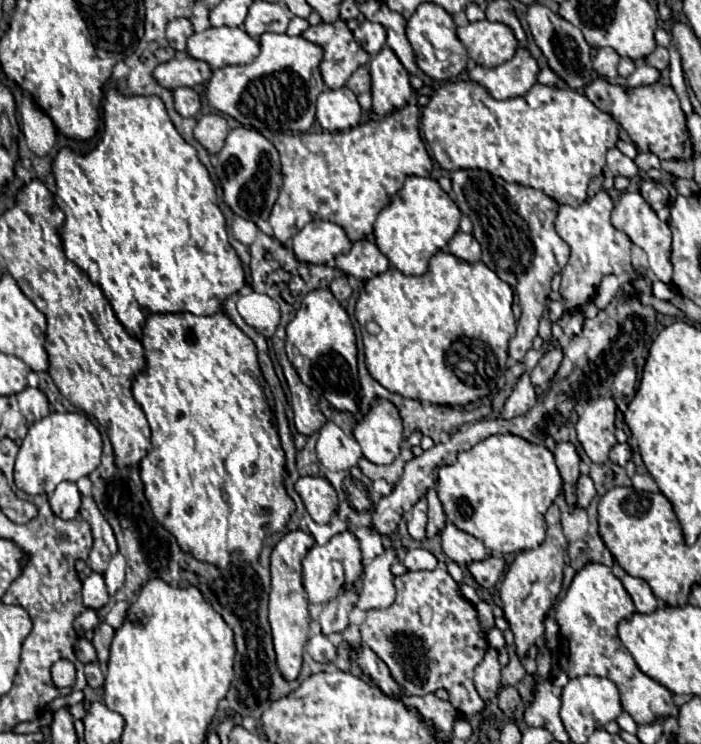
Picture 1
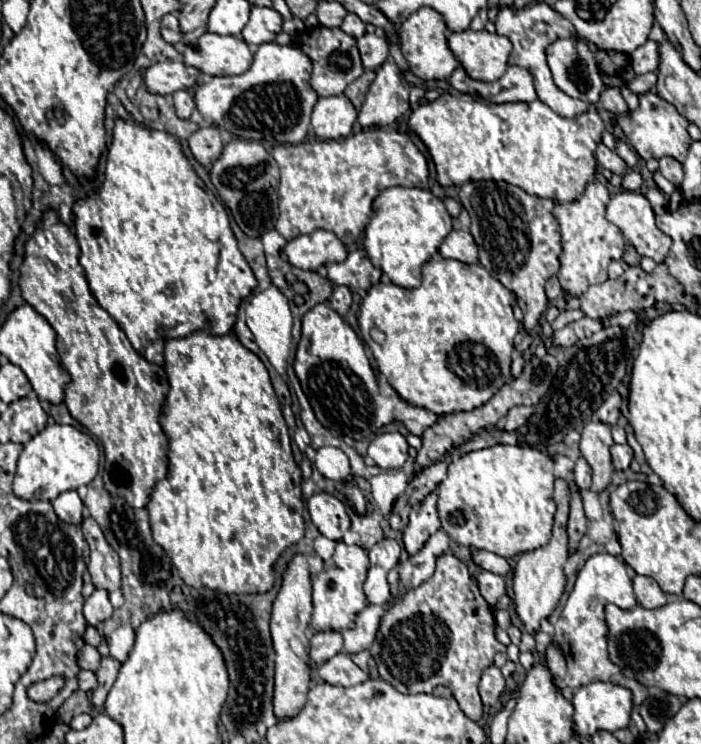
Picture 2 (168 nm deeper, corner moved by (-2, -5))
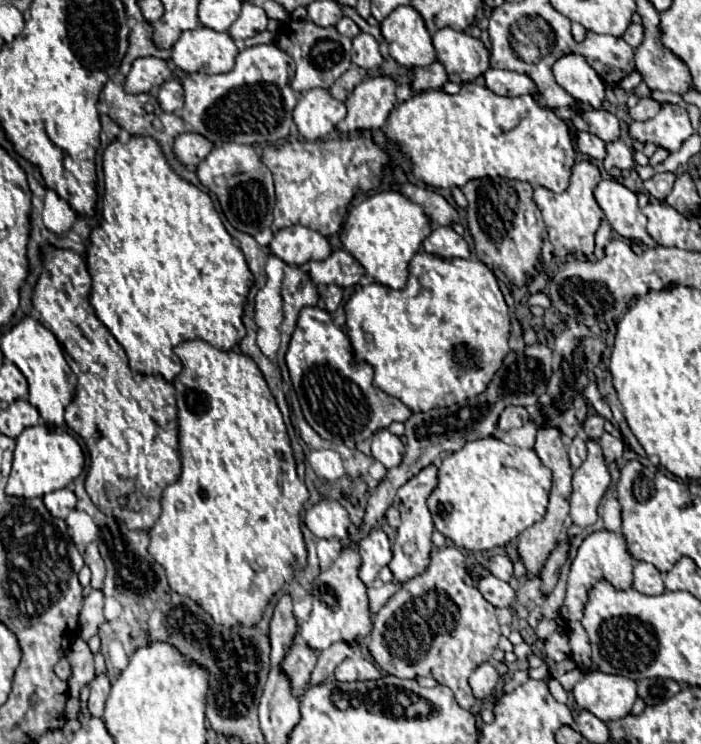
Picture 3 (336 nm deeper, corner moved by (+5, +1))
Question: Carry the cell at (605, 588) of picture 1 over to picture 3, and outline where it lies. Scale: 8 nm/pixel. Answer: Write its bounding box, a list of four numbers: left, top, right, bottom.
[563,531,633,673]

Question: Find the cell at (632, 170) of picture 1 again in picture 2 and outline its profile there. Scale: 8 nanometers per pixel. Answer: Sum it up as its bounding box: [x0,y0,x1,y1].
[594,143,626,175]

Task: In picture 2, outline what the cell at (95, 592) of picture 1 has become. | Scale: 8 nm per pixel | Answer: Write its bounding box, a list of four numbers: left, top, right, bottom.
[84,589,112,625]

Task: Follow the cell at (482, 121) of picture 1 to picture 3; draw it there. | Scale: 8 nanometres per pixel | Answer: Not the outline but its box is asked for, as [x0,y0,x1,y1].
[387,85,575,193]

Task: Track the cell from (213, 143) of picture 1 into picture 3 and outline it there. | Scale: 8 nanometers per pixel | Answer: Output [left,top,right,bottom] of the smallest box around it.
[175,131,213,167]

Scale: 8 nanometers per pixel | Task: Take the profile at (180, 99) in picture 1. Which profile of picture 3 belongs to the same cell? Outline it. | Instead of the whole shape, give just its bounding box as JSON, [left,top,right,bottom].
[157,79,183,113]

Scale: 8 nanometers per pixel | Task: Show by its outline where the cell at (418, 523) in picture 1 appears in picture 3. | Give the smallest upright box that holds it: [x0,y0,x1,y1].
[389,465,437,583]

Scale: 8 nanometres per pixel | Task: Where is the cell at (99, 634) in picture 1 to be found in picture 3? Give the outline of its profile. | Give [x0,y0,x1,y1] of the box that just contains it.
[87,673,111,717]

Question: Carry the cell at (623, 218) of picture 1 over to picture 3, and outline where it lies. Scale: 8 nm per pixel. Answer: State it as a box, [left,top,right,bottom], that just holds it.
[595,179,657,247]

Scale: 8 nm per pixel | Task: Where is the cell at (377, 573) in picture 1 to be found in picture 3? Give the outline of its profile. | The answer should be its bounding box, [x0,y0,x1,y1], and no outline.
[359,529,391,587]

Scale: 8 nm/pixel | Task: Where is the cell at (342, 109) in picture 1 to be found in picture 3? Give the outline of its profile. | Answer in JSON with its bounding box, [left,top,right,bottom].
[293,89,345,139]

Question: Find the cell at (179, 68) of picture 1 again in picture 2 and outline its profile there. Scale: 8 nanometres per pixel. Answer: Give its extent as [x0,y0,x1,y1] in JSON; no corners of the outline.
[144,61,200,95]

